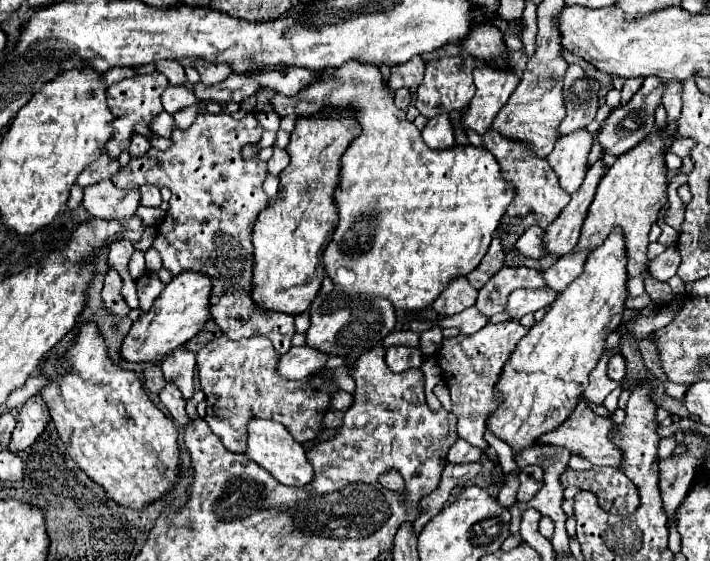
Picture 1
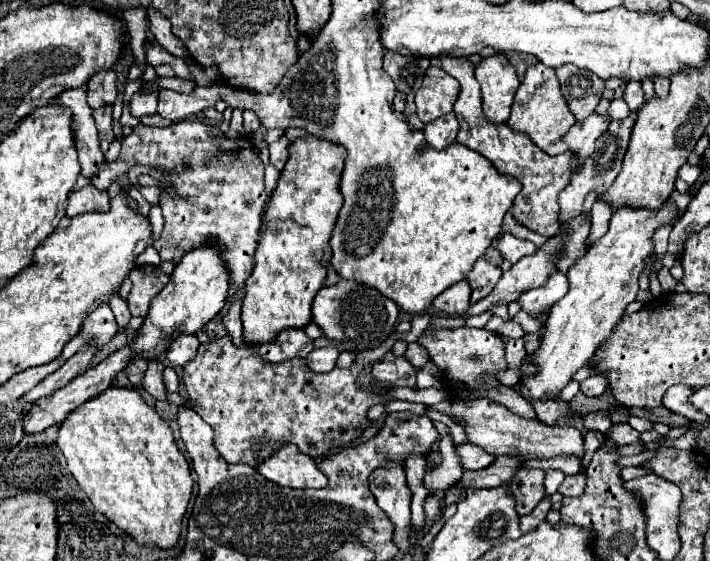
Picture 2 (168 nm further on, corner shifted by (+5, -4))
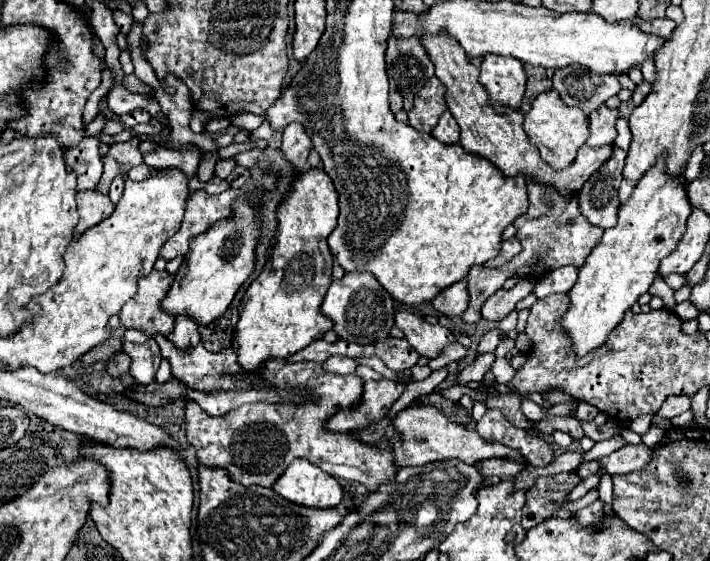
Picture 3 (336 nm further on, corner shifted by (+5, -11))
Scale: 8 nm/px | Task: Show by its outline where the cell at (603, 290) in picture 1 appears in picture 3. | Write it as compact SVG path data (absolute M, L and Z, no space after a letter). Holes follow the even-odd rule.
M659 160L637 182L631 198L619 208L617 224L605 230L601 242L579 268L579 278L569 290L571 304L561 318L561 328L571 338L571 350L577 358L587 356L605 342L623 314L649 290L657 278L661 258L677 248L685 232L685 220L691 214L685 184L681 176L667 176L665 162Z

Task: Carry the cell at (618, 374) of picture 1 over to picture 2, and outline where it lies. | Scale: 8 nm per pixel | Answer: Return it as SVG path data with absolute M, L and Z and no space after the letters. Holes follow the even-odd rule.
M595 373L595 375L587 377L585 381L581 381L581 393L585 397L599 397L605 393L605 389L607 389L607 379L603 375Z

